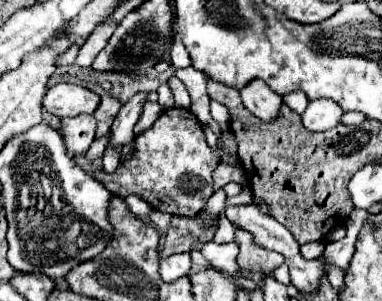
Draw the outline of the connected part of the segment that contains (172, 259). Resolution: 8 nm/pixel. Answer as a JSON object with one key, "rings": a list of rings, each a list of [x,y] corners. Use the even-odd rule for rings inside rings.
{"rings":[[[173,254],[161,260],[161,278],[165,282],[173,282],[177,278],[183,278],[189,272],[189,268],[191,268],[189,254]]]}

